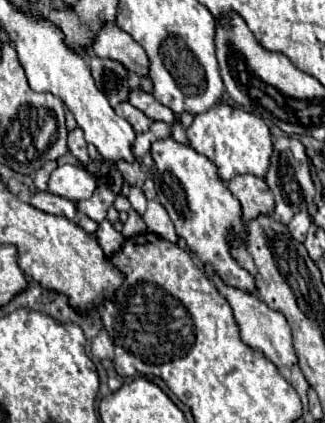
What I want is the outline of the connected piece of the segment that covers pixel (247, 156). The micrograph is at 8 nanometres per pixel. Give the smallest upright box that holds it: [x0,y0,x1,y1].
[187,103,273,181]

